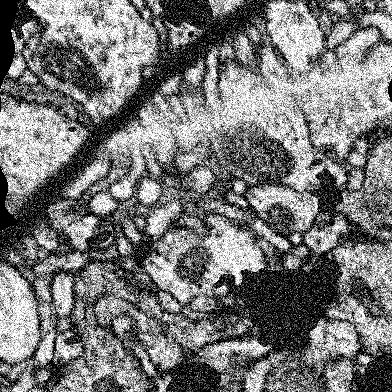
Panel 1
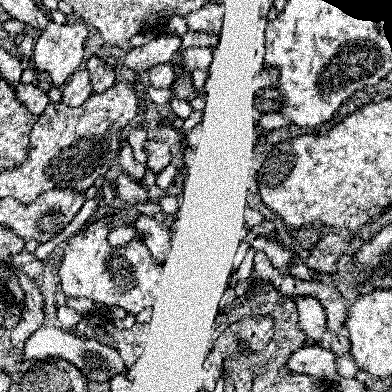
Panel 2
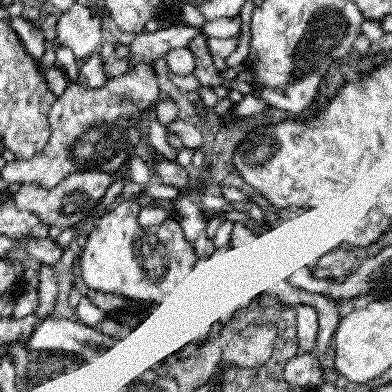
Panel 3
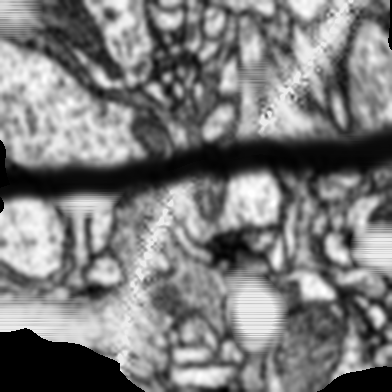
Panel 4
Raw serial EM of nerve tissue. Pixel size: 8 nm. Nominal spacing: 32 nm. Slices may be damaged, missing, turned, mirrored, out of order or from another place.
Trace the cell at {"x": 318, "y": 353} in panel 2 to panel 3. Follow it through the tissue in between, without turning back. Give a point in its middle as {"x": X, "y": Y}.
{"x": 303, "y": 371}

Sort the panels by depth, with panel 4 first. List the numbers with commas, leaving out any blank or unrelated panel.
4, 3, 2, 1

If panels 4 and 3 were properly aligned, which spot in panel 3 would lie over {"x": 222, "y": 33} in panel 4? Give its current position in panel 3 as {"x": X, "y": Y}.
{"x": 172, "y": 73}

